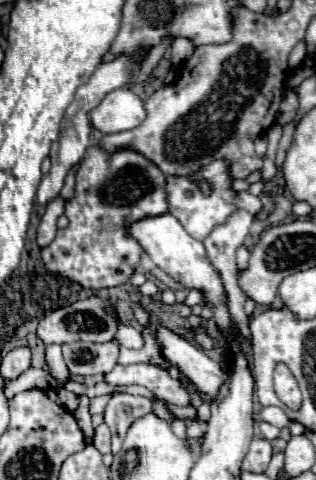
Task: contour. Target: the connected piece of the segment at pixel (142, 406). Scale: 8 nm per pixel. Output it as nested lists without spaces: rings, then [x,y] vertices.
[[[116,394],[104,414],[104,422],[110,428],[112,434],[112,454],[120,452],[126,430],[130,428],[130,424],[144,416],[144,412],[152,410],[152,402],[148,398],[142,396],[132,396],[132,394]]]

